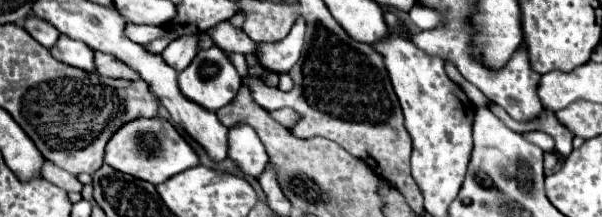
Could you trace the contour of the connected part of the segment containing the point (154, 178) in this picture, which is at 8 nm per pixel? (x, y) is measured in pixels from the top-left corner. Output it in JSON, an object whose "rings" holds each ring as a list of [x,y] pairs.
{"rings":[[[139,116],[137,120],[129,120],[129,124],[123,124],[109,138],[109,144],[105,146],[105,164],[113,166],[123,174],[131,174],[135,178],[147,180],[151,184],[161,184],[173,174],[197,166],[199,156],[191,148],[191,144],[175,130],[171,122],[163,120],[161,116],[153,116],[153,118]]]}

